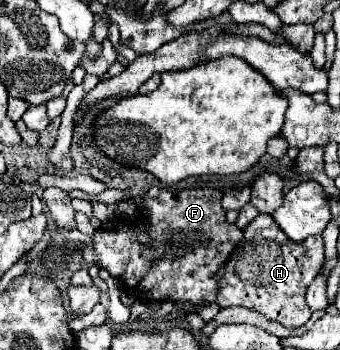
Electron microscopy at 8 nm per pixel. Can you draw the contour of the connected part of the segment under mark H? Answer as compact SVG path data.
M258 215L246 229L244 239L232 253L220 275L220 291L216 303L222 307L242 305L282 323L288 329L302 327L312 317L304 293L324 263L324 241L320 235L302 243L288 241L270 215Z

